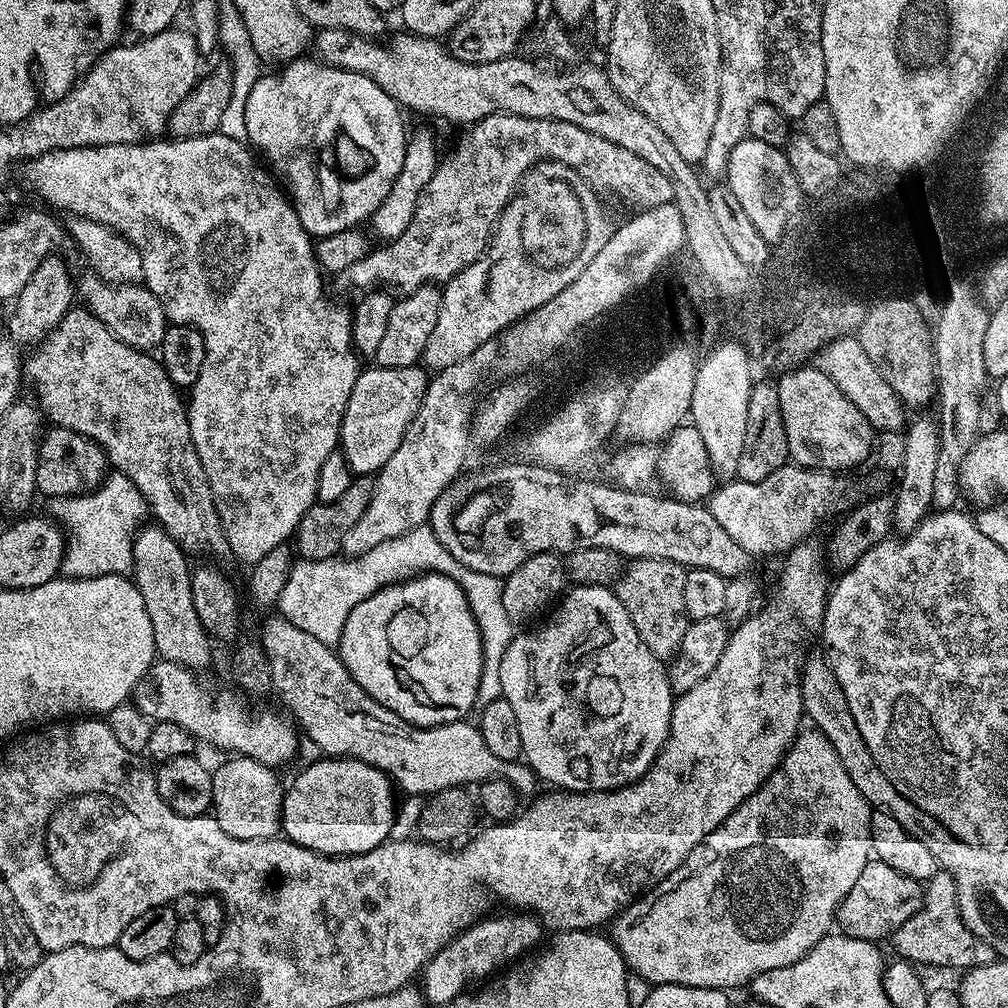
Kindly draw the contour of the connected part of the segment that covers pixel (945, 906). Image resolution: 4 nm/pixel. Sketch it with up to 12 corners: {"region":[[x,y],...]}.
{"region":[[938,870],[924,905],[890,937],[917,966],[967,970],[997,954],[962,920]]}

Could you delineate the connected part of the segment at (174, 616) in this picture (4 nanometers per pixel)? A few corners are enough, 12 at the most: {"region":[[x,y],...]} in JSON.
{"region":[[157,524],[132,542],[132,580],[157,655],[200,672],[211,641],[187,553]]}

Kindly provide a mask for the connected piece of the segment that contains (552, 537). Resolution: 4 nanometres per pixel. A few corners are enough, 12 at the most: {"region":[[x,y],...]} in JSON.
{"region":[[555,468],[465,471],[433,532],[503,578],[604,548],[725,578],[749,552],[703,503]]}

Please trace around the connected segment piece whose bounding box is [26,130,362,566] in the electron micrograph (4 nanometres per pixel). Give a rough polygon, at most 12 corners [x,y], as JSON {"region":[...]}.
{"region":[[241,141],[54,149],[206,342],[186,400],[231,555],[317,503],[362,360]]}

